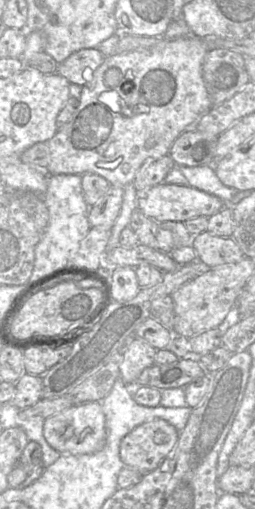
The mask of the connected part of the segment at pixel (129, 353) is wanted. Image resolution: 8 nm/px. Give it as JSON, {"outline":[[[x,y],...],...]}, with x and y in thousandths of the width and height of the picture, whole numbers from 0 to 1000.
{"outline":[[[525,664],[490,680],[478,713],[467,721],[471,743],[510,760],[533,758],[533,747],[557,729],[608,715],[616,686],[573,668]]]}

